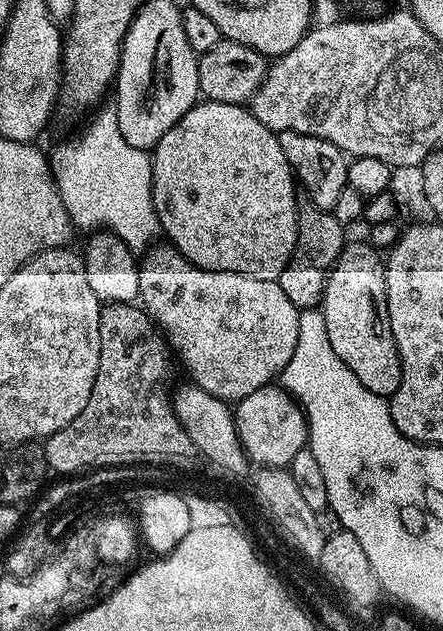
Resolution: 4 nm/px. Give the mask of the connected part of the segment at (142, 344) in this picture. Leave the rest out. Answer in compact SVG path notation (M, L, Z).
M112 302L102 307L102 315L100 316L100 368L96 372L96 384L92 384L92 396L88 400L88 404L84 408L84 412L80 412L80 416L76 416L76 420L72 420L72 424L68 424L64 428L60 428L60 432L50 435L45 439L44 449L46 452L46 464L51 471L54 470L58 476L82 476L85 470L102 470L105 466L111 467L115 459L131 458L137 453L172 453L172 454L190 454L190 442L186 441L186 435L179 430L178 424L174 420L174 403L172 401L171 391L166 391L166 377L170 374L170 362L166 359L168 355L168 343L161 330L154 325L153 318L146 313L141 305L131 304L128 302Z

